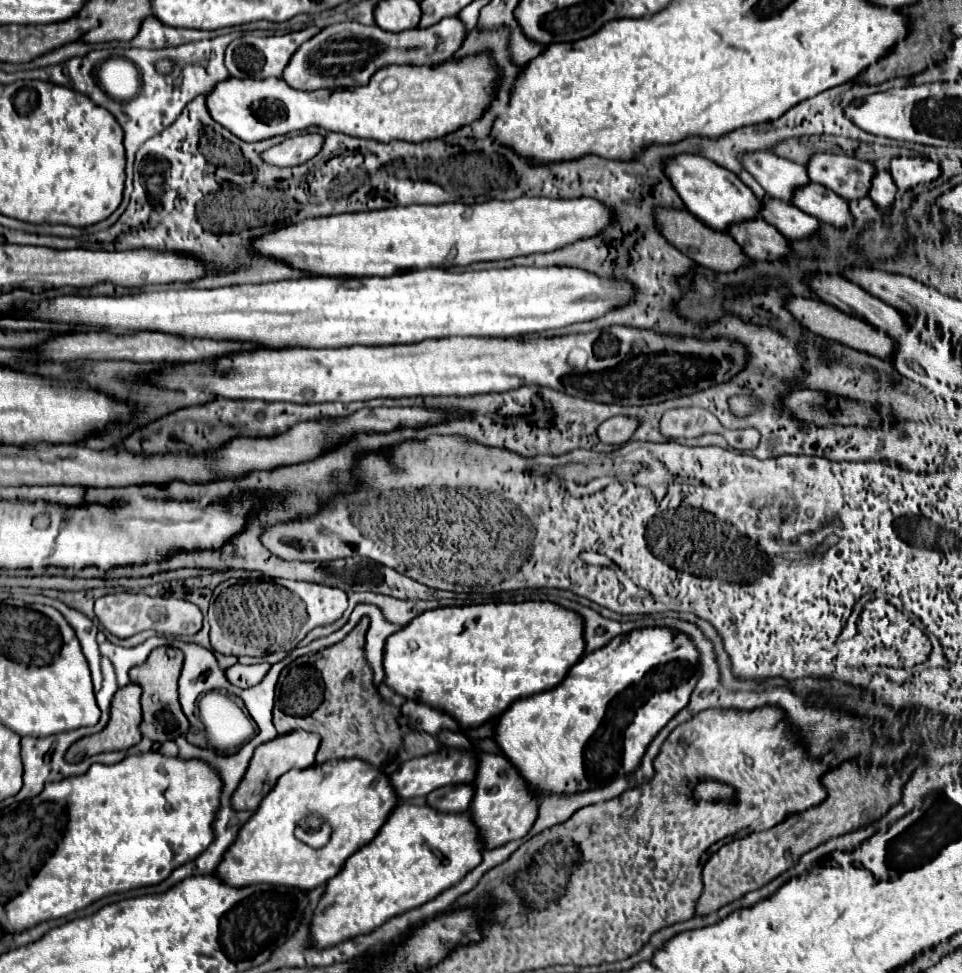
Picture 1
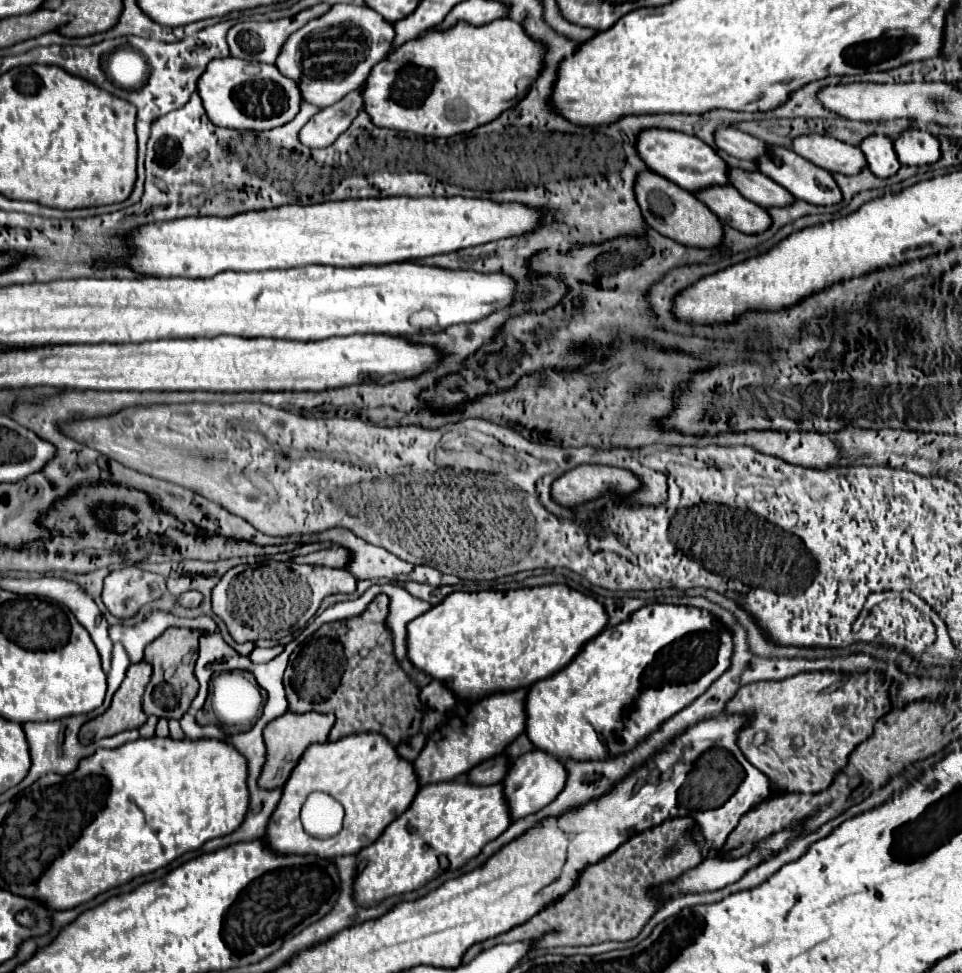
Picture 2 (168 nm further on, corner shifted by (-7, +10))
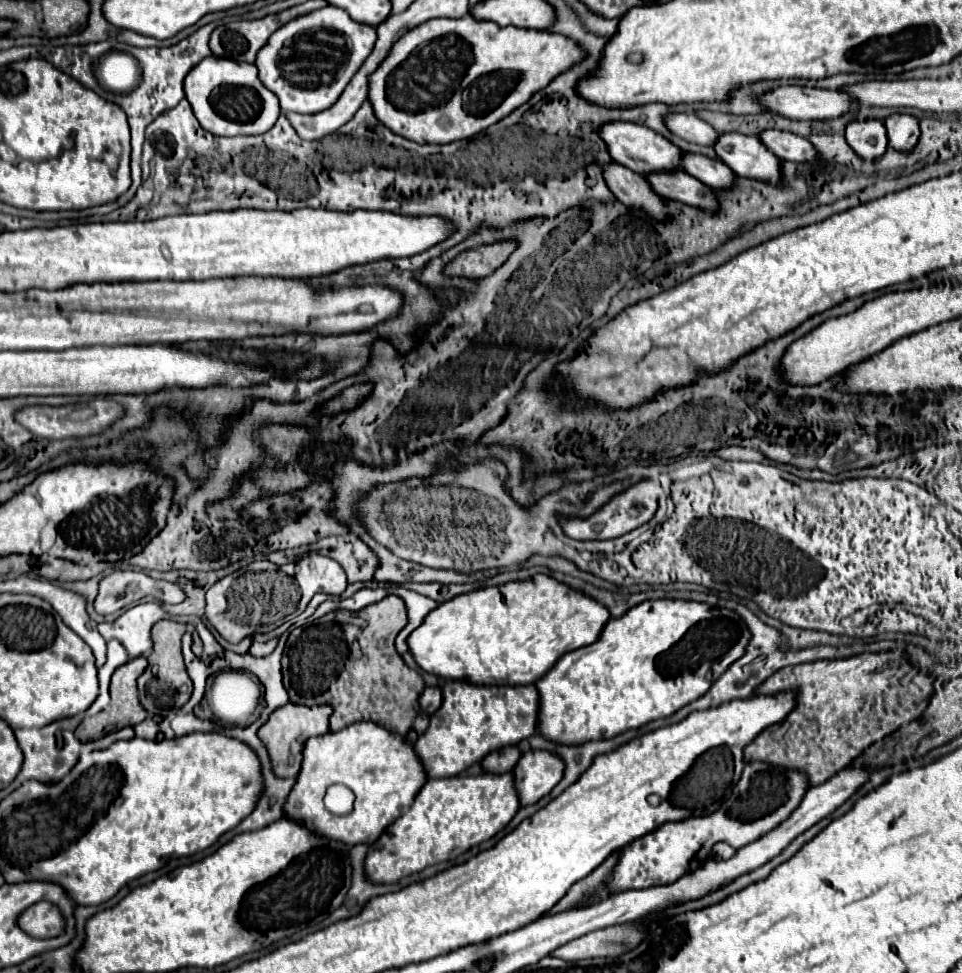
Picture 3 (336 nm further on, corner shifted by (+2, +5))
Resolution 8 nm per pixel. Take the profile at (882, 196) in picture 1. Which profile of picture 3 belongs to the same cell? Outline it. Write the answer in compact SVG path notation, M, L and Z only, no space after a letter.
M851 121L845 129L845 139L863 159L877 159L887 149L887 131L883 121Z

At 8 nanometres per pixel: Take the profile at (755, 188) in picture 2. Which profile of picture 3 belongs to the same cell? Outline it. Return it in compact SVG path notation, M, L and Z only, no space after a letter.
M683 153L681 155L681 171L689 173L691 177L699 179L701 183L721 189L721 187L731 187L735 173L725 167L719 159L711 159L705 155L695 155L695 153Z

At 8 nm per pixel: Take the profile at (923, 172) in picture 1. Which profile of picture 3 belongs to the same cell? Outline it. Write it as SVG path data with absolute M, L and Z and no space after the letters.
M893 113L885 119L889 145L897 151L911 151L919 141L919 119L907 113Z

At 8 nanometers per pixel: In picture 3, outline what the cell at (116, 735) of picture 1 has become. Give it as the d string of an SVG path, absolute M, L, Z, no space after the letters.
M141 655L141 657L135 657L135 659L129 659L125 665L121 665L113 677L111 677L111 687L109 687L109 693L111 693L111 703L105 711L101 711L99 715L95 717L89 717L85 719L79 727L77 727L77 737L81 741L91 741L91 739L97 739L97 737L103 737L111 731L119 731L123 727L133 727L137 723L141 723L143 719L147 719L147 711L141 707L139 703L139 697L137 697L137 677L145 671L147 667L147 659Z

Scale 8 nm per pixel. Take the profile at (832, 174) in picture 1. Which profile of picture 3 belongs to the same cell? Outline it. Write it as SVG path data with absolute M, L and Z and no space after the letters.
M769 129L769 131L761 131L757 137L775 157L785 159L785 161L803 163L803 161L811 161L817 157L811 143L805 137L799 137L795 133Z

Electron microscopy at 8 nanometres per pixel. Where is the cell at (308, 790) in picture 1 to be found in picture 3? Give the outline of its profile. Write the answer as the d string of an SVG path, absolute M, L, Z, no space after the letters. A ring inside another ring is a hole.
M371 721L353 723L337 733L311 737L305 743L301 773L289 793L285 813L291 819L305 821L311 831L343 841L349 847L357 843L375 843L379 835L413 805L425 781L427 775L421 767L421 759L413 745L407 743L407 737ZM335 783L349 787L355 795L353 811L341 817L329 813L323 805L327 787Z

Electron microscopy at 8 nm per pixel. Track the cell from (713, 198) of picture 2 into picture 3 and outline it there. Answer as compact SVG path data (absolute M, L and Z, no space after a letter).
M657 171L645 175L653 191L665 199L677 199L693 207L707 211L717 211L717 199L711 187L703 185L699 179L685 175L685 171Z

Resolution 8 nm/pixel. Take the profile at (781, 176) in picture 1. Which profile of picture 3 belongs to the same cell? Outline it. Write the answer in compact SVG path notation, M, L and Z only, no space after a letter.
M669 113L663 117L663 123L673 135L697 145L711 147L719 135L713 127L709 127L709 123L705 123L693 113Z

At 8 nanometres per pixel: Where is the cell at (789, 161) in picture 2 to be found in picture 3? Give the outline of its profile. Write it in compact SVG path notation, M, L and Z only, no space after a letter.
M721 133L713 145L717 157L739 177L777 183L779 159L757 139L741 133Z

